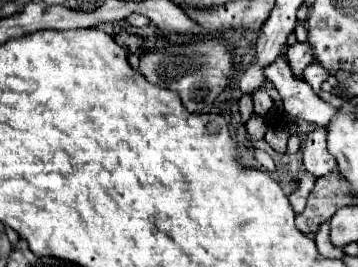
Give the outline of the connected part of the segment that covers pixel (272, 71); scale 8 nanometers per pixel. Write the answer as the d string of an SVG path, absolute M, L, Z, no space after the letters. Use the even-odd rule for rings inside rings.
M278 57L272 65L266 67L266 79L274 83L282 97L284 113L290 121L304 119L320 127L328 127L332 117L338 113L338 107L318 97L306 81L298 81L284 57Z

